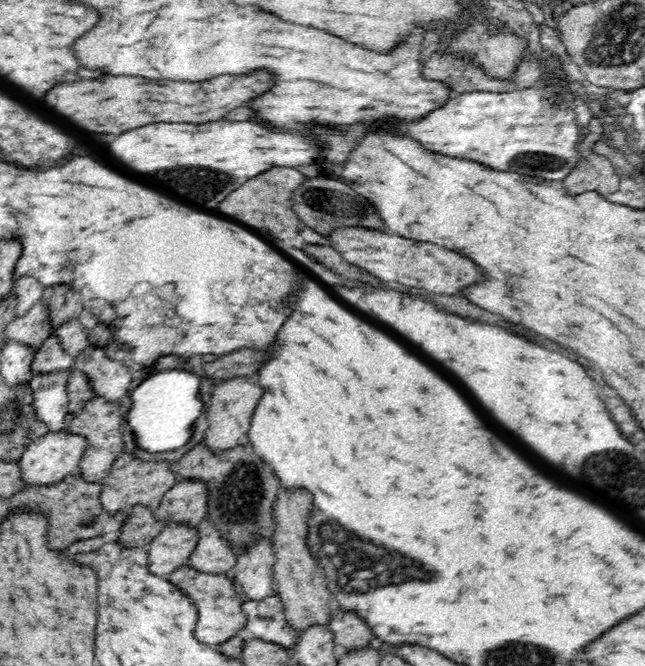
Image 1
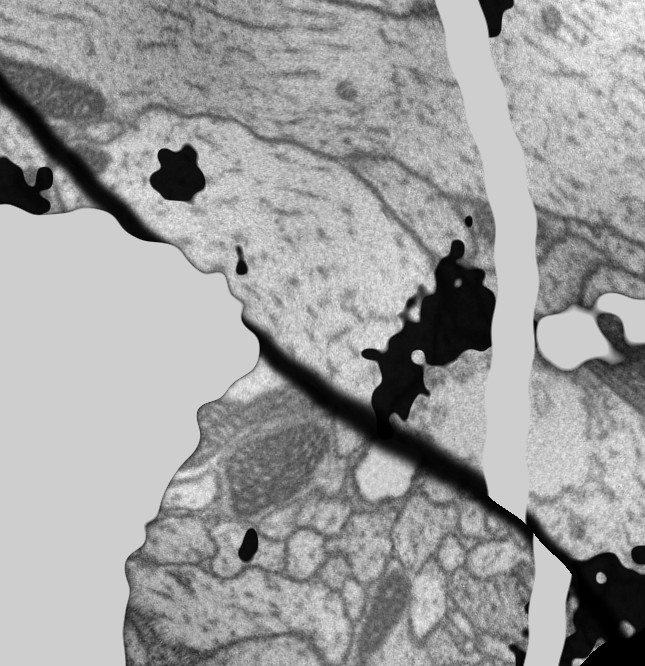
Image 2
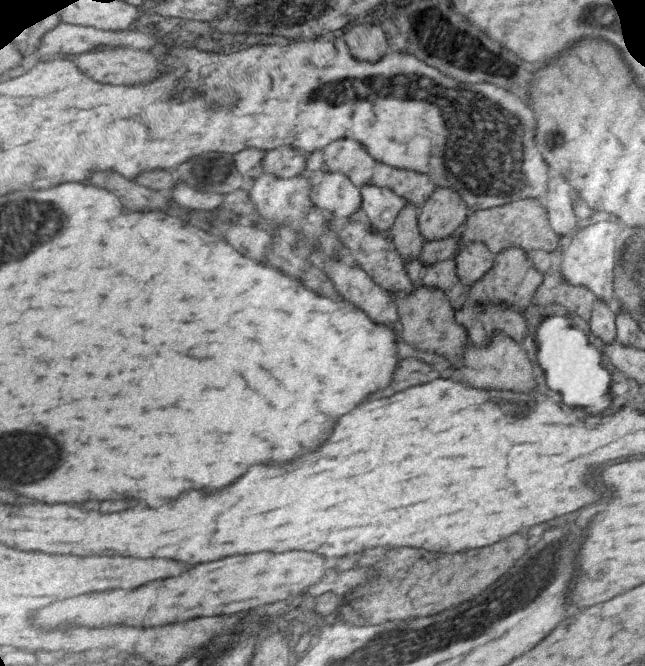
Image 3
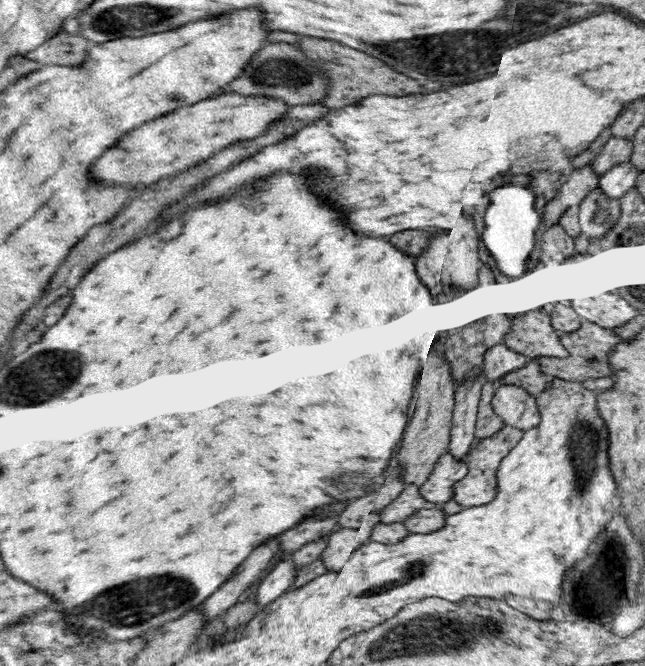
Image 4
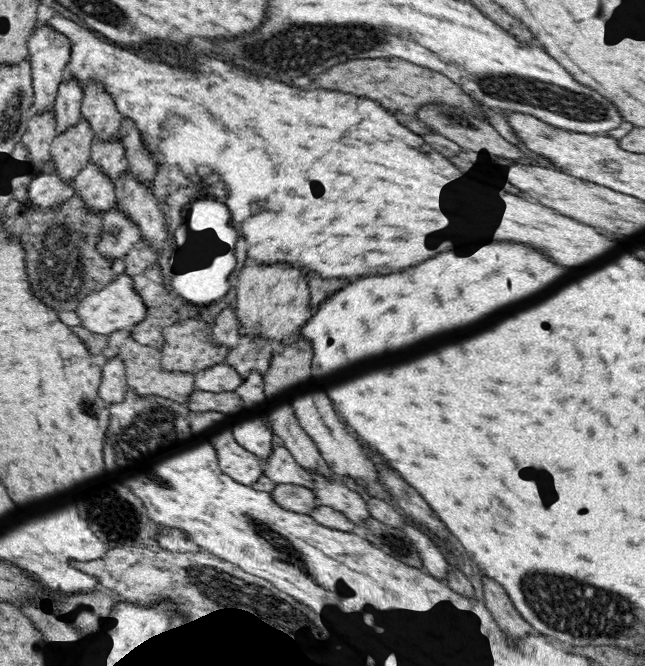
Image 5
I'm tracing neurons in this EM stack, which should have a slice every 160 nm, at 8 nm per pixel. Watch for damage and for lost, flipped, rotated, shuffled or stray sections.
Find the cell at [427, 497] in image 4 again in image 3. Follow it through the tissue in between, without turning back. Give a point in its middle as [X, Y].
[381, 205]

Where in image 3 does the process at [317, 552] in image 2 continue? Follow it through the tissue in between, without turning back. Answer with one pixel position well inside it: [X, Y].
[445, 211]

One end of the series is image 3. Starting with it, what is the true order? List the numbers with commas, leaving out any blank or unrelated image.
3, 5, 4, 1, 2

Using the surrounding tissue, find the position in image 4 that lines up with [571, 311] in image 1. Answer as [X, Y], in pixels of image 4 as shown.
[77, 206]

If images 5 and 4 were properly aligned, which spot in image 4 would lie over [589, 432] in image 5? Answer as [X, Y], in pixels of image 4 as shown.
[122, 455]

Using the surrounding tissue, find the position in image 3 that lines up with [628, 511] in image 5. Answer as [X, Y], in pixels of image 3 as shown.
[27, 328]

